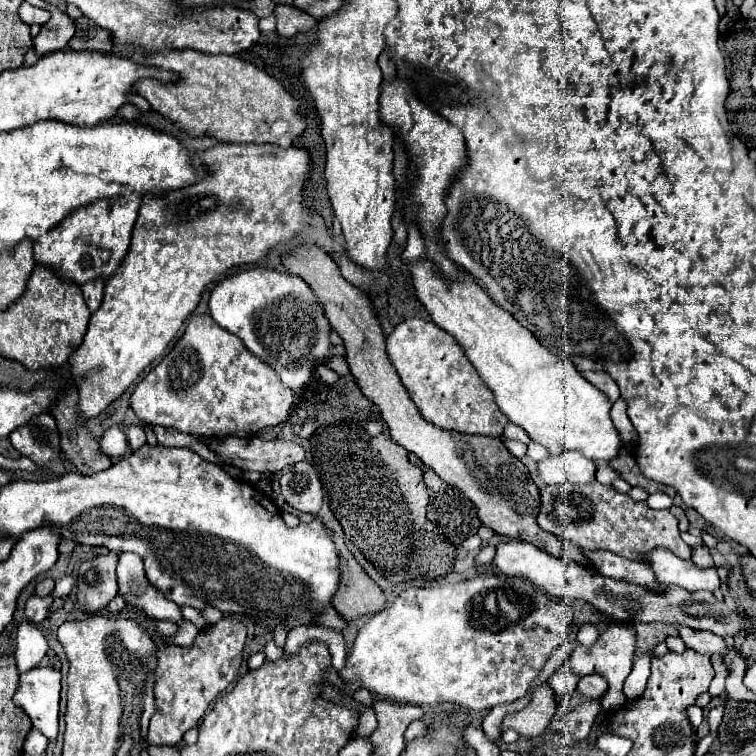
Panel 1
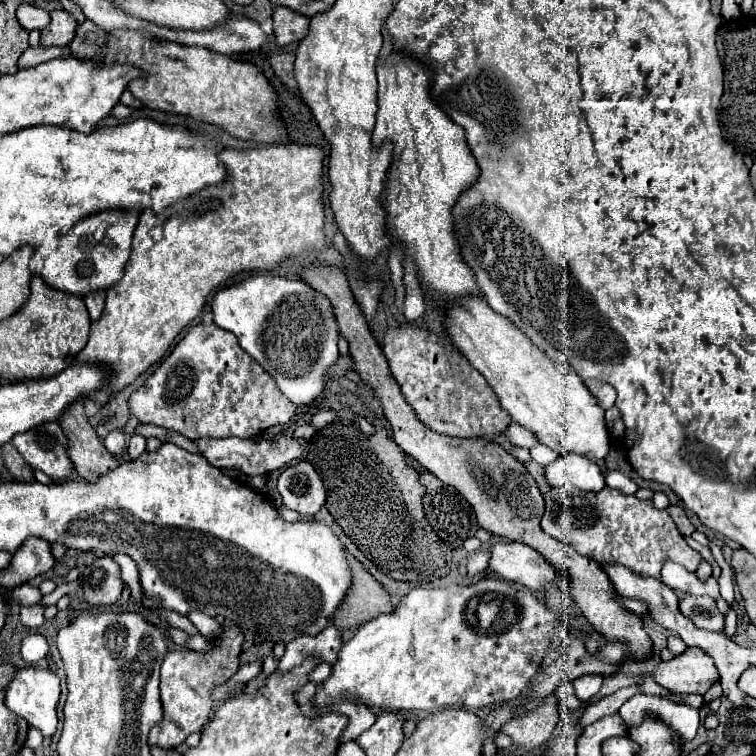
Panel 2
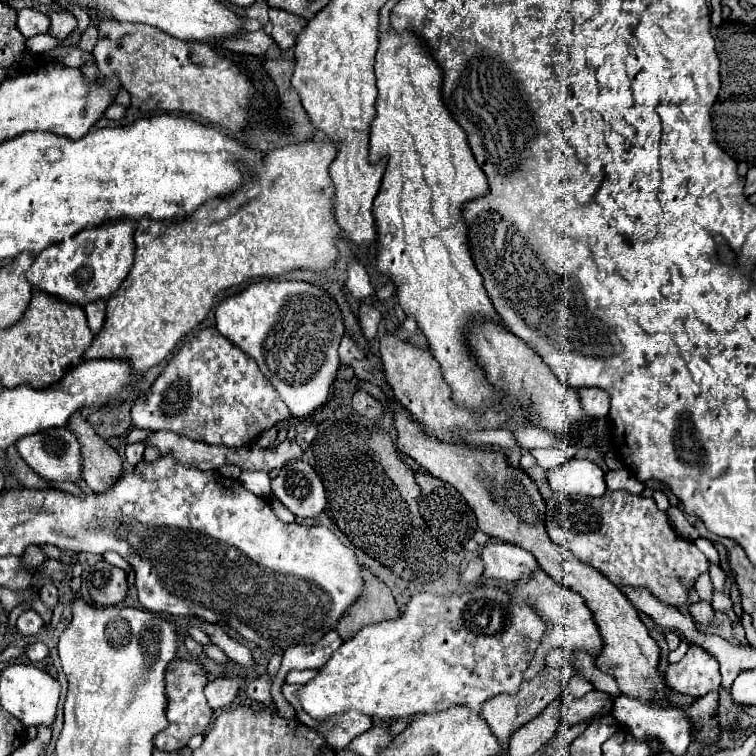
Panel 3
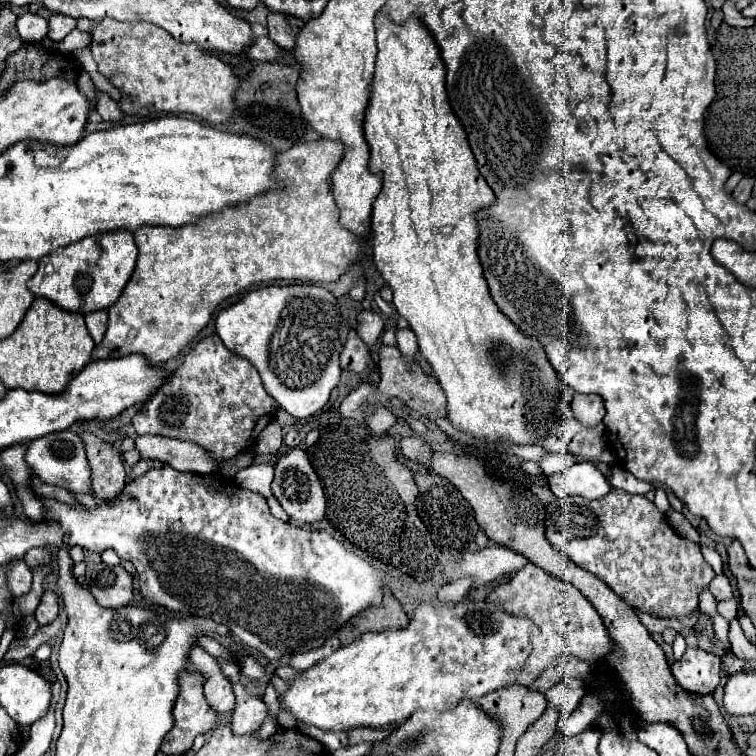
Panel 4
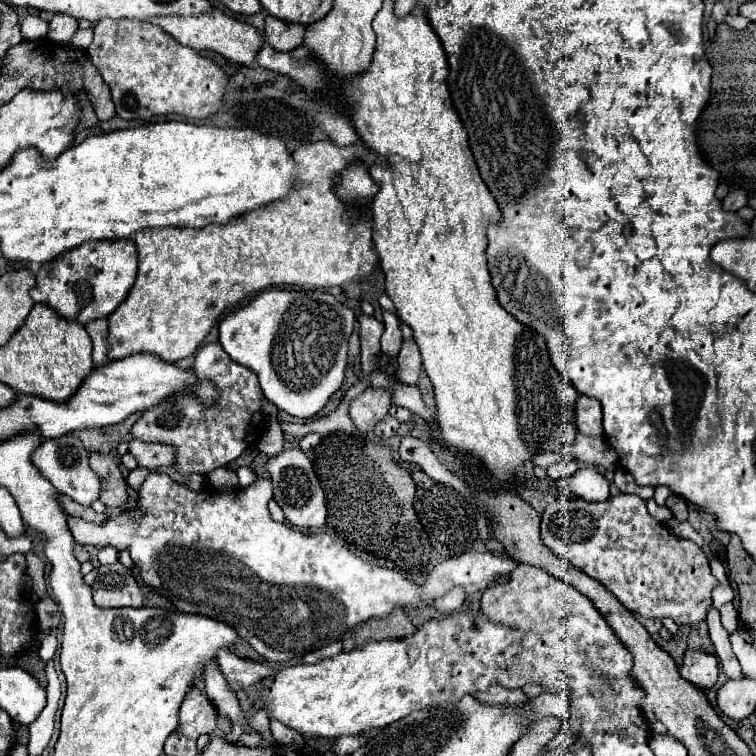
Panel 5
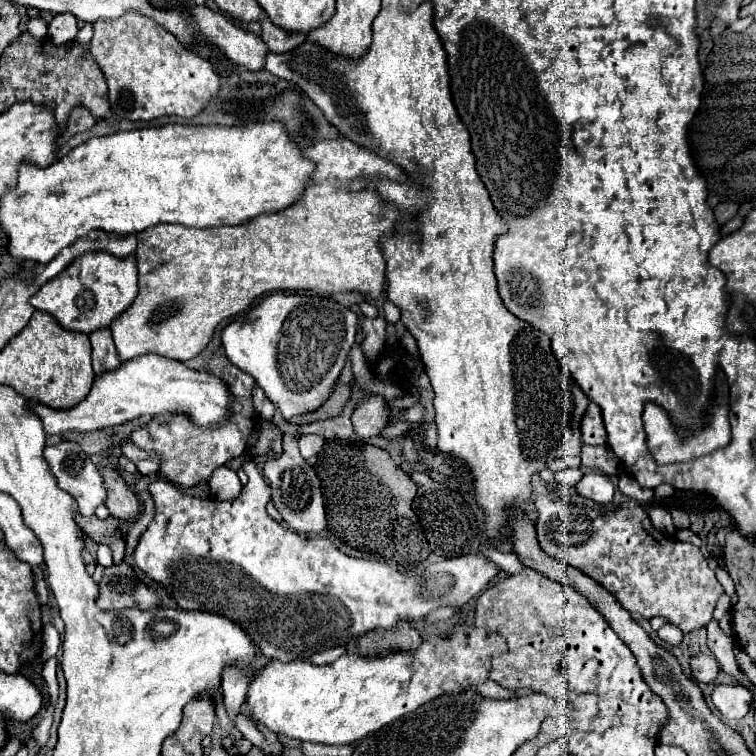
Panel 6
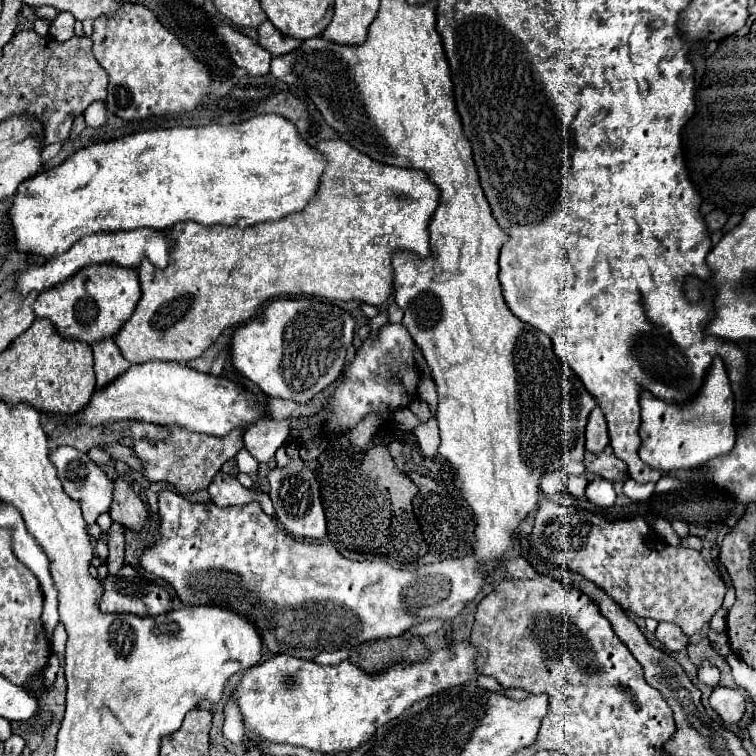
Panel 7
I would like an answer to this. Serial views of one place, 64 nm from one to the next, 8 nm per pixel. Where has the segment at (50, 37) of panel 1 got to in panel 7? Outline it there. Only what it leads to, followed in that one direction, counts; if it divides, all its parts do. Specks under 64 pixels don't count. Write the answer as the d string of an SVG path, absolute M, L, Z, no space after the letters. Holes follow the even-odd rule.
M60 12L56 20L50 22L50 36L58 42L66 42L74 36L74 16L68 12Z

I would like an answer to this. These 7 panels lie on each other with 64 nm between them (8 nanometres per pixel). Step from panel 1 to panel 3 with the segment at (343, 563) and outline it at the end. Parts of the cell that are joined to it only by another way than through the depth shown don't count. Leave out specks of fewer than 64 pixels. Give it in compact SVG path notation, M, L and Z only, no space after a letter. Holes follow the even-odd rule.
M366 572L364 576L366 576L364 596L346 612L346 616L340 620L336 628L344 642L354 638L364 626L378 624L382 620L394 620L400 616L400 608L388 586L370 572Z

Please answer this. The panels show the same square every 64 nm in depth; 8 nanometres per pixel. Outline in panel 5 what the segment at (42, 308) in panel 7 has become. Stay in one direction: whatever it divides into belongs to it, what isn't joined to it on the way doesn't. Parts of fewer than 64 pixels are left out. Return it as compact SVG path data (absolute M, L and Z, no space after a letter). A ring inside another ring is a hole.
M94 240L94 242L86 242L78 248L66 250L62 256L58 256L56 260L48 262L46 266L42 266L42 272L36 276L36 288L30 290L30 298L36 304L44 304L48 308L52 308L58 316L78 322L78 324L88 324L90 320L98 320L98 318L108 318L118 304L122 304L126 300L126 296L130 294L130 288L134 286L136 280L136 246L132 240Z

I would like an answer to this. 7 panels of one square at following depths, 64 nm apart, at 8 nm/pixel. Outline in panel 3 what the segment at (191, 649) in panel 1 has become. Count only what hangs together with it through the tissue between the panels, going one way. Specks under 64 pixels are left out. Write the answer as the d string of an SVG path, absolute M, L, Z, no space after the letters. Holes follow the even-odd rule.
M174 660L174 664L168 666L168 674L166 674L166 694L168 694L168 710L166 710L166 716L168 716L168 728L164 732L160 732L154 740L154 746L158 750L164 750L164 752L178 752L182 750L188 740L196 734L206 734L206 728L210 726L212 718L214 718L214 712L212 708L208 706L206 698L204 698L204 686L208 684L208 678L206 678L206 668L194 660Z

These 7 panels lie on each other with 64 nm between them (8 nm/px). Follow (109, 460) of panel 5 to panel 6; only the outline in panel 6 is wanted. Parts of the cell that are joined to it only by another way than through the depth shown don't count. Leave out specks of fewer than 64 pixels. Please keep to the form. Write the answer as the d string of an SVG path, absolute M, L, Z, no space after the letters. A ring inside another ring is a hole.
M102 468L100 472L104 476L106 490L108 490L106 508L110 510L110 514L118 520L134 522L140 516L140 510L142 510L138 496L130 490L130 486L120 476L120 472L108 470L108 468Z

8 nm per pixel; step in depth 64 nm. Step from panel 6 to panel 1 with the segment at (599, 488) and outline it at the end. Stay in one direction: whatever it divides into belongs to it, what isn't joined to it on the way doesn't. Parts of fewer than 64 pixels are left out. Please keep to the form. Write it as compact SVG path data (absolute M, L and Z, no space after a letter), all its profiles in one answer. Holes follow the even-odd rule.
M574 450L542 460L538 464L538 472L546 484L564 484L564 482L594 484L596 482L596 464Z

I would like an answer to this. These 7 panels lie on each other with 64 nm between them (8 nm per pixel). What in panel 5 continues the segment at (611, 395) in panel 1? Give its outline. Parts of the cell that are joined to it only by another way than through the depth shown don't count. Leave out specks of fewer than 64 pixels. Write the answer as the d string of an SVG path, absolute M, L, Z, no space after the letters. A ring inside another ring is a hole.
M580 396L578 400L578 416L576 416L576 426L584 436L602 436L602 408L596 398Z

